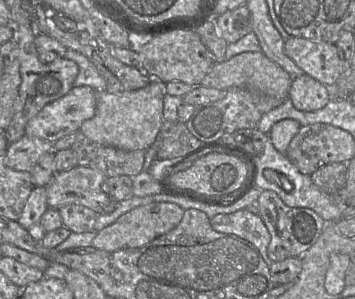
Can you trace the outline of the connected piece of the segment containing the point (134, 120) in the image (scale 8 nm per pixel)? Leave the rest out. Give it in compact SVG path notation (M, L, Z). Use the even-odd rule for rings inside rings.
M152 79L146 87L136 91L97 92L96 112L91 119L82 123L80 131L89 140L102 146L125 151L145 151L153 144L161 131L164 122L165 95L165 83L155 79Z

